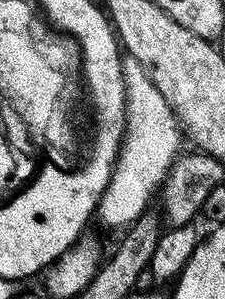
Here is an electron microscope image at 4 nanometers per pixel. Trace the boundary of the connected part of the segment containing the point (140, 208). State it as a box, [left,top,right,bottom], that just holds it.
[99,58,183,229]

